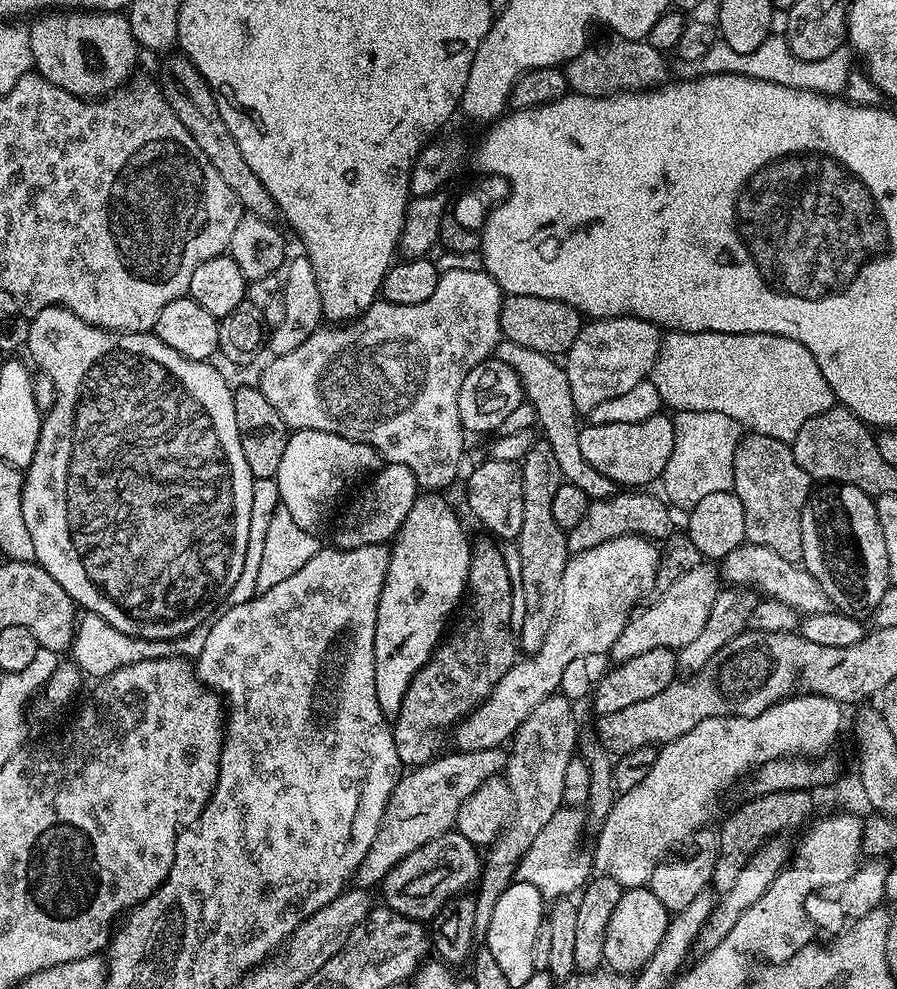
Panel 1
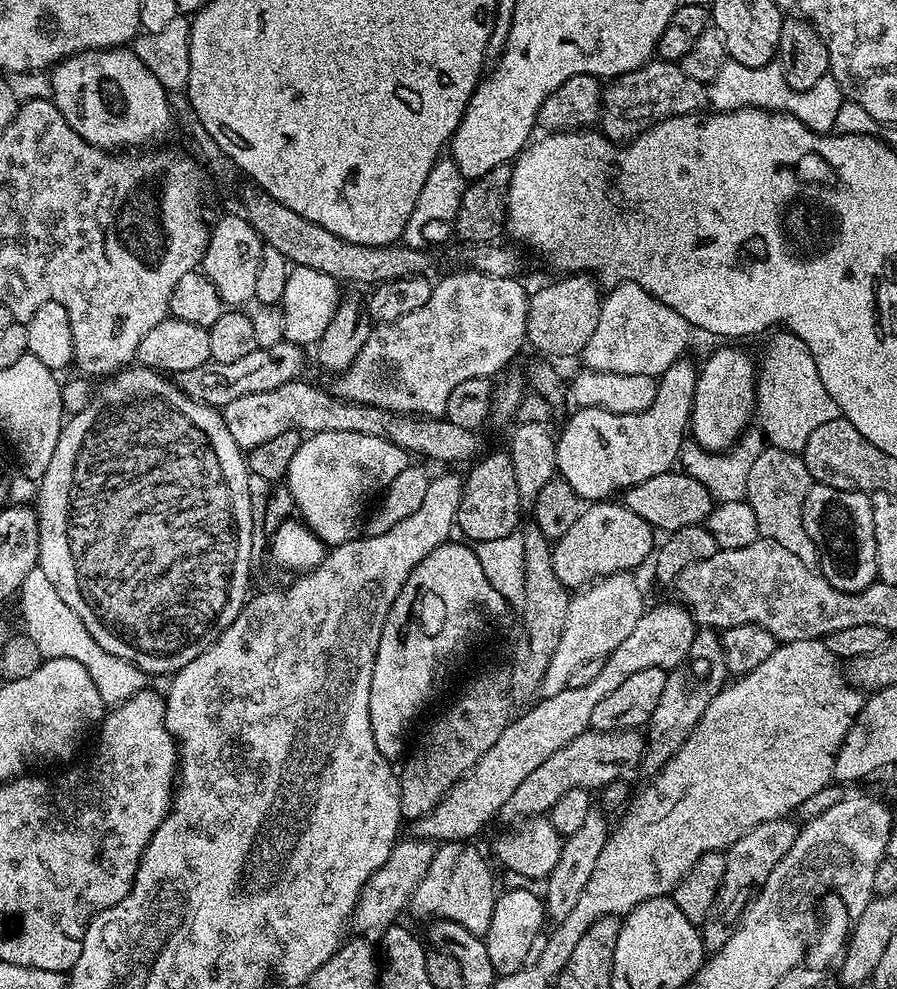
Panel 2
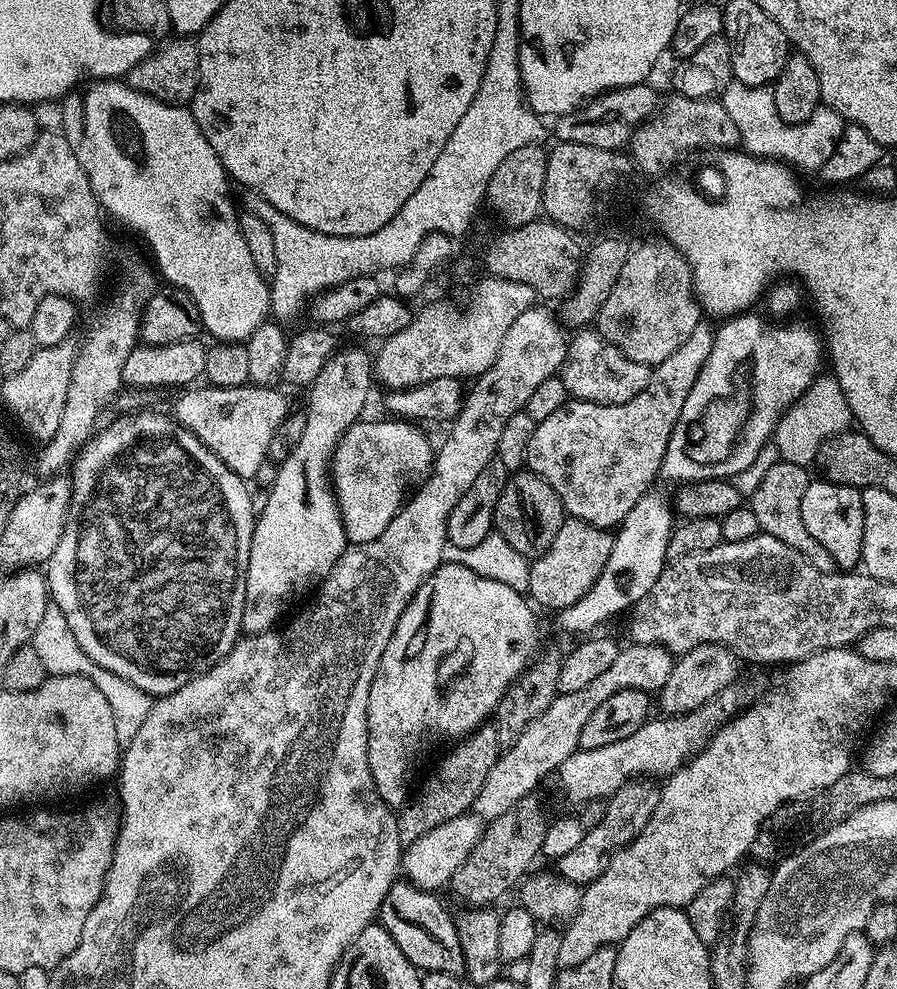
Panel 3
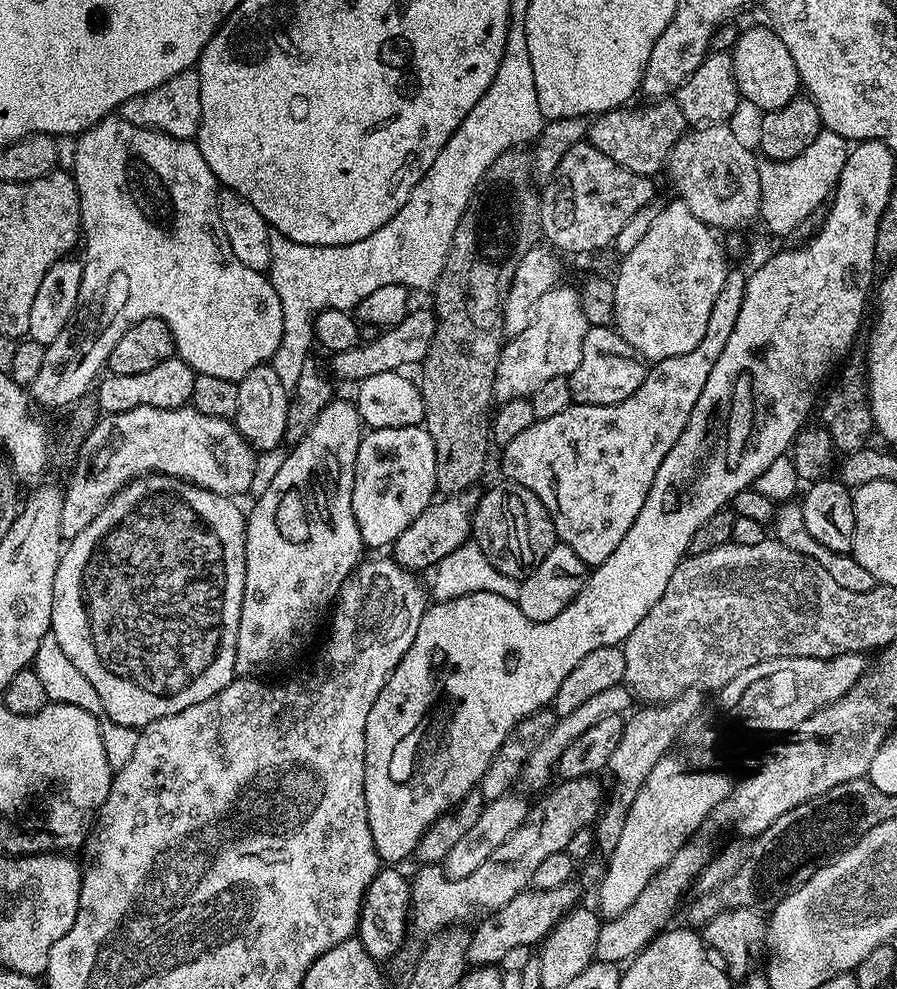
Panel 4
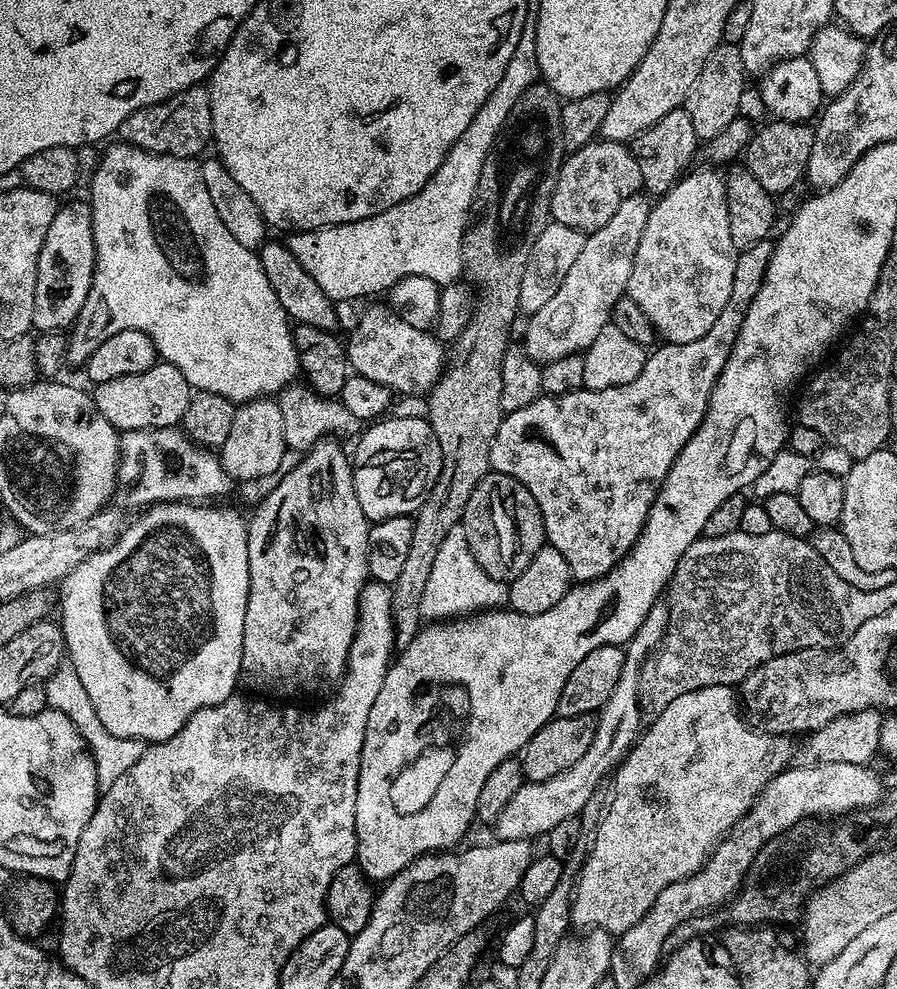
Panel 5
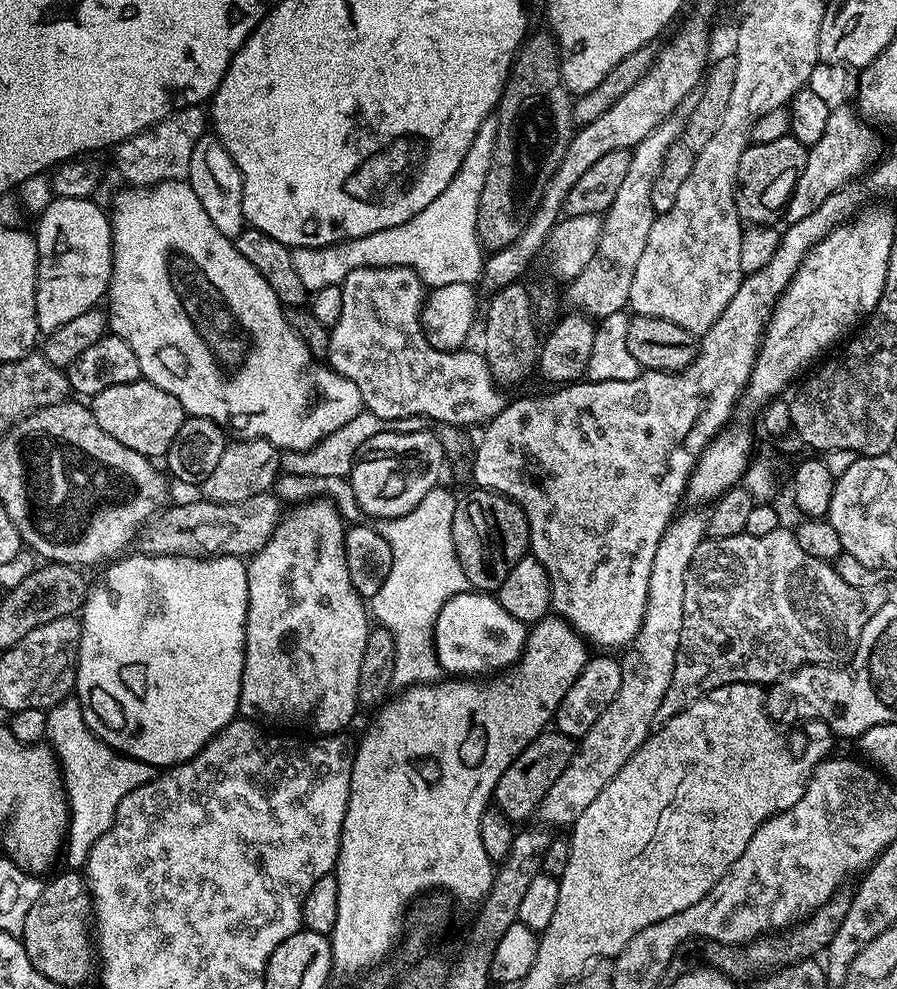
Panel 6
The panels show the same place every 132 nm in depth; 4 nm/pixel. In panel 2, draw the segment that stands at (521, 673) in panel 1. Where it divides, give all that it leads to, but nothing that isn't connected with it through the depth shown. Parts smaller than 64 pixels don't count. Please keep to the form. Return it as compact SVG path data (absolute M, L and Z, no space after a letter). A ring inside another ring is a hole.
M631 571L616 572L613 576L602 576L591 584L579 589L568 601L568 621L562 630L562 638L558 642L558 650L554 650L554 658L550 658L550 666L546 666L546 674L540 683L541 697L553 696L568 687L570 674L578 670L578 666L591 660L604 660L623 640L633 632L634 626L644 616L644 592L635 580Z

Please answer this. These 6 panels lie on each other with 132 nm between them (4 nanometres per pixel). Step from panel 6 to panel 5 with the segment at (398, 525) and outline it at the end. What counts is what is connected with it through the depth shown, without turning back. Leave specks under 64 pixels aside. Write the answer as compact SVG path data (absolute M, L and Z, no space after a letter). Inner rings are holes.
M456 525L439 547L434 567L430 570L429 581L422 592L421 617L426 620L449 620L465 614L505 607L509 598L508 585L507 581L496 580L482 570L470 550L464 526Z

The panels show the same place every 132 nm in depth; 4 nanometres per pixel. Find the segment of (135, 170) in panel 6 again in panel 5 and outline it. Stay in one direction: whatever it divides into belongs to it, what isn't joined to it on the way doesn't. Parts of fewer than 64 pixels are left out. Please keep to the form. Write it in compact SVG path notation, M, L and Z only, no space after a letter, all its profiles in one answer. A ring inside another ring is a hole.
M196 84L162 102L147 104L122 122L119 139L147 152L158 152L161 156L199 157L199 152L213 143L211 101L207 87Z

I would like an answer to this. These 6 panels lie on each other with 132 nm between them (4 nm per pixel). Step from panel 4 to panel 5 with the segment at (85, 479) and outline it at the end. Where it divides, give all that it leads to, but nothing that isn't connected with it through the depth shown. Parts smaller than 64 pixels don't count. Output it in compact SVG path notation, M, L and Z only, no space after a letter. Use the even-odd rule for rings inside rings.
M179 427L143 428L121 433L118 478L123 487L129 488L125 502L137 508L176 500L204 502L206 498L222 496L234 488L234 481L219 455L196 444Z

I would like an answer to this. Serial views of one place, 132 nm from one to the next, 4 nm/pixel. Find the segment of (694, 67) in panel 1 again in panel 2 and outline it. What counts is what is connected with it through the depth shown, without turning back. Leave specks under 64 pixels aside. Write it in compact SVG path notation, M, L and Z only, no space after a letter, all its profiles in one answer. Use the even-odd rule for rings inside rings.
M725 60L718 74L706 85L708 104L718 112L733 112L739 108L767 108L769 112L789 112L798 118L811 132L828 134L833 131L840 107L846 104L844 91L834 82L831 74L818 78L810 90L794 90L786 82L786 74L778 62L766 66L742 66L742 62Z

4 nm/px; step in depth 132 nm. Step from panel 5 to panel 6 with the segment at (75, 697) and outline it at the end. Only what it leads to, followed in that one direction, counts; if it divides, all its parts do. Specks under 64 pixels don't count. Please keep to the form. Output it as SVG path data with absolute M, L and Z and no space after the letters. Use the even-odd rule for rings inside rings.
M75 698L63 700L61 704L55 704L53 708L47 709L48 714L48 735L47 743L56 754L56 759L60 762L60 774L64 781L64 795L68 802L68 830L66 833L66 852L68 848L69 865L80 866L88 858L88 852L110 830L110 826L116 817L118 802L130 794L130 790L138 790L146 782L150 782L154 775L154 769L149 764L144 764L132 756L126 756L116 751L108 744L104 744L86 726L82 706Z

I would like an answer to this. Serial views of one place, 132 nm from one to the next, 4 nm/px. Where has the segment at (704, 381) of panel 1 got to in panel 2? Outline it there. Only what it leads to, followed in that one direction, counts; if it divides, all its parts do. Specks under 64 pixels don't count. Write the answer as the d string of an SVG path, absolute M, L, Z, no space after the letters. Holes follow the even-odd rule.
M787 330L776 334L765 346L764 353L758 356L754 420L771 447L800 454L816 427L841 419L842 413L826 386L822 386L818 366L814 366L806 342Z

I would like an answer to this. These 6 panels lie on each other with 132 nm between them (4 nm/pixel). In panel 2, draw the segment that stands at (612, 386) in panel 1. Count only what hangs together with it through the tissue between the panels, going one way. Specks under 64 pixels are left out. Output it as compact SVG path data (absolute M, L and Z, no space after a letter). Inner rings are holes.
M627 280L625 284L617 284L607 289L603 297L598 327L594 334L590 334L590 342L586 342L582 353L583 367L589 372L609 372L610 374L646 374L647 376L661 377L670 365L676 363L685 355L688 348L688 332L690 326L678 310L670 310L666 302L658 302L642 286Z

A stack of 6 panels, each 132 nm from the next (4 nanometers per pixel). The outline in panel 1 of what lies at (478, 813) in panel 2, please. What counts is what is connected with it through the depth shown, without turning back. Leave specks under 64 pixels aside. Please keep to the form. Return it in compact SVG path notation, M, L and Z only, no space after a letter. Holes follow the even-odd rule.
M708 562L697 564L694 570L682 574L682 578L675 580L670 586L670 590L659 593L655 597L657 600L645 612L637 611L629 619L628 625L622 630L622 634L618 634L618 642L614 642L610 653L611 659L614 658L613 661L619 662L630 658L638 658L638 654L646 654L646 650L658 650L659 648L679 650L686 646L686 642L694 639L706 626L706 618L710 618L710 606L714 606L714 598L718 591L718 585L716 585L718 572L717 569L715 572L712 568L715 567ZM500 748L450 752L401 775L386 802L384 822L374 838L374 846L366 850L366 858L362 858L358 866L354 877L355 887L372 890L375 884L377 887L383 882L390 870L394 870L394 866L398 866L398 862L402 862L402 858L406 858L406 854L414 854L418 846L426 846L426 842L453 831L462 802L466 802L466 798L470 798L470 794L474 794L482 782L503 773L506 763L505 753Z

